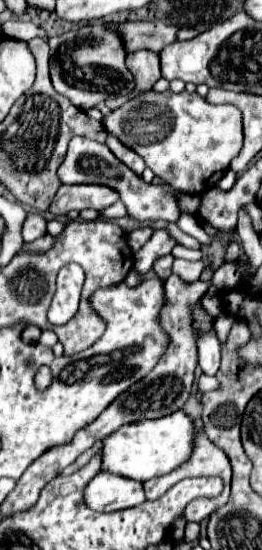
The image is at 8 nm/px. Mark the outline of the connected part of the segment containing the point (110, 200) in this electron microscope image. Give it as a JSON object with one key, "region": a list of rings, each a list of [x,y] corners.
{"region":[[[62,185],[56,193],[54,203],[50,205],[50,213],[66,215],[70,211],[82,209],[96,209],[102,211],[114,205],[120,195],[104,185]]]}

